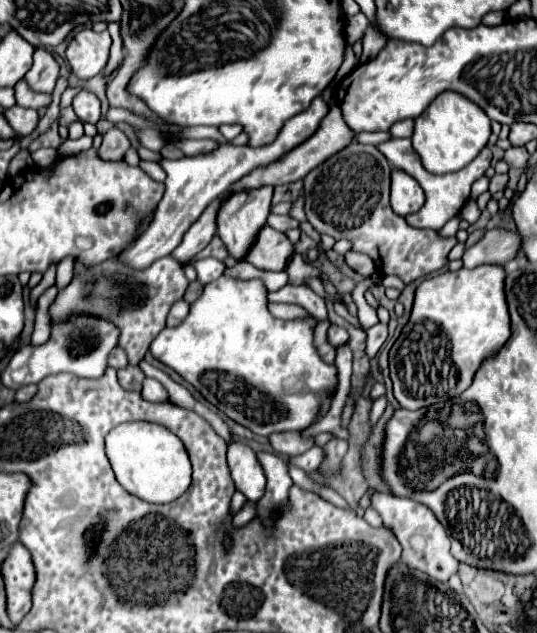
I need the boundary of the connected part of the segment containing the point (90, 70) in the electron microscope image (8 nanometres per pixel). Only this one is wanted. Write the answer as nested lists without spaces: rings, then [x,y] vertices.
[[[92,28],[80,30],[66,48],[66,58],[78,78],[92,78],[100,74],[108,62],[112,38],[108,30],[94,32]]]

